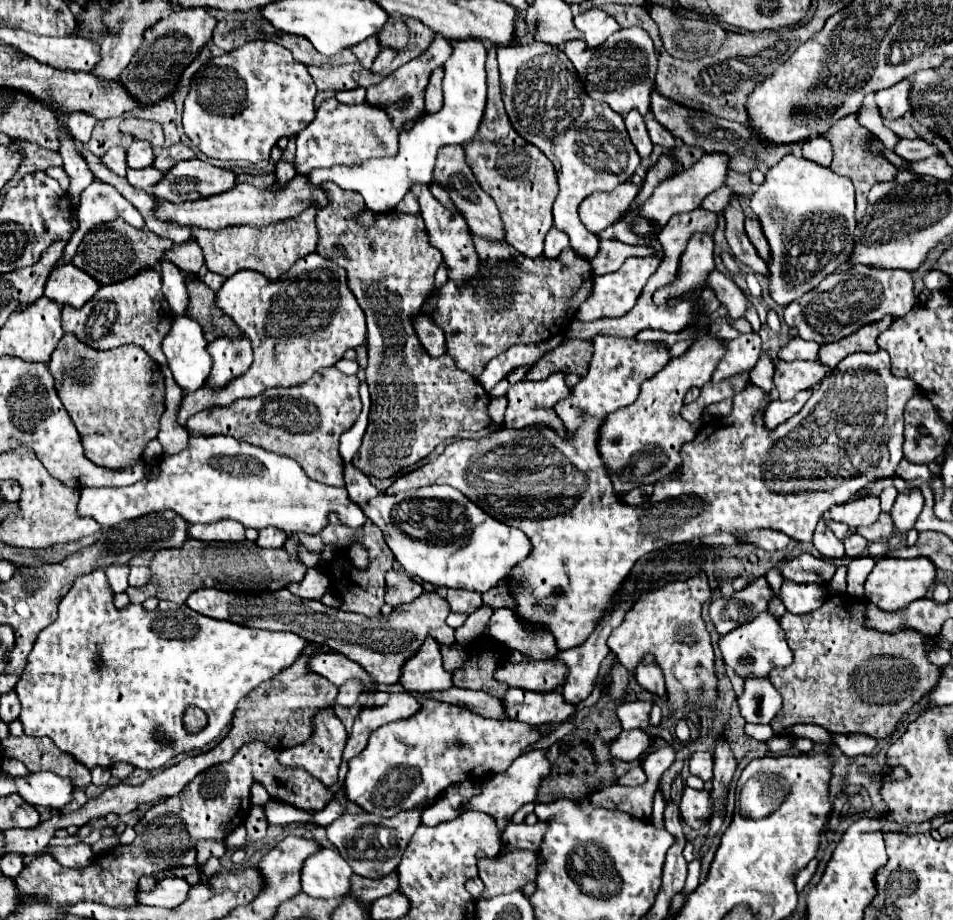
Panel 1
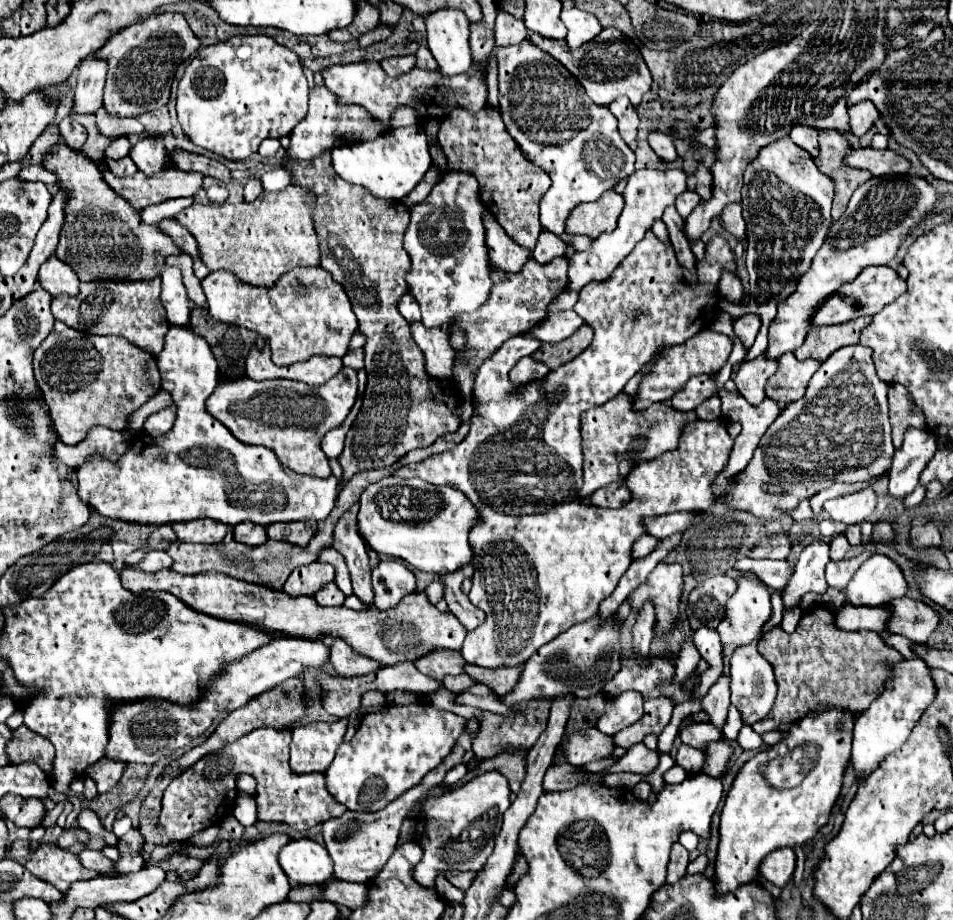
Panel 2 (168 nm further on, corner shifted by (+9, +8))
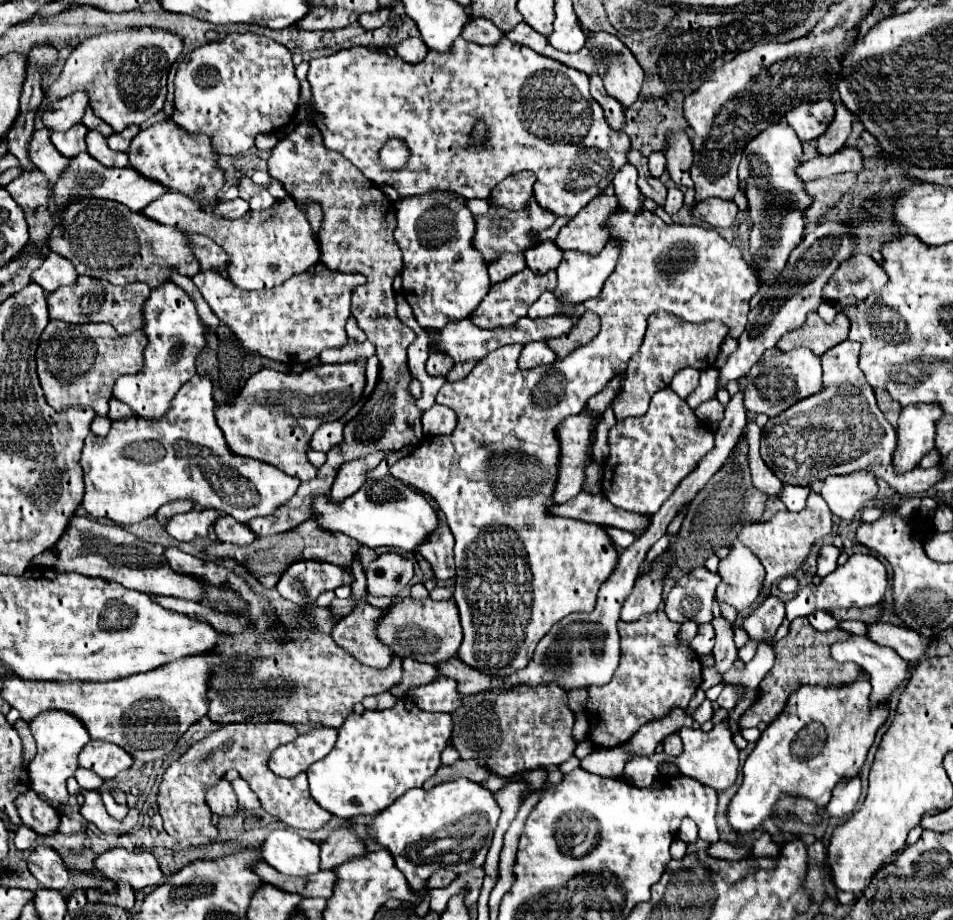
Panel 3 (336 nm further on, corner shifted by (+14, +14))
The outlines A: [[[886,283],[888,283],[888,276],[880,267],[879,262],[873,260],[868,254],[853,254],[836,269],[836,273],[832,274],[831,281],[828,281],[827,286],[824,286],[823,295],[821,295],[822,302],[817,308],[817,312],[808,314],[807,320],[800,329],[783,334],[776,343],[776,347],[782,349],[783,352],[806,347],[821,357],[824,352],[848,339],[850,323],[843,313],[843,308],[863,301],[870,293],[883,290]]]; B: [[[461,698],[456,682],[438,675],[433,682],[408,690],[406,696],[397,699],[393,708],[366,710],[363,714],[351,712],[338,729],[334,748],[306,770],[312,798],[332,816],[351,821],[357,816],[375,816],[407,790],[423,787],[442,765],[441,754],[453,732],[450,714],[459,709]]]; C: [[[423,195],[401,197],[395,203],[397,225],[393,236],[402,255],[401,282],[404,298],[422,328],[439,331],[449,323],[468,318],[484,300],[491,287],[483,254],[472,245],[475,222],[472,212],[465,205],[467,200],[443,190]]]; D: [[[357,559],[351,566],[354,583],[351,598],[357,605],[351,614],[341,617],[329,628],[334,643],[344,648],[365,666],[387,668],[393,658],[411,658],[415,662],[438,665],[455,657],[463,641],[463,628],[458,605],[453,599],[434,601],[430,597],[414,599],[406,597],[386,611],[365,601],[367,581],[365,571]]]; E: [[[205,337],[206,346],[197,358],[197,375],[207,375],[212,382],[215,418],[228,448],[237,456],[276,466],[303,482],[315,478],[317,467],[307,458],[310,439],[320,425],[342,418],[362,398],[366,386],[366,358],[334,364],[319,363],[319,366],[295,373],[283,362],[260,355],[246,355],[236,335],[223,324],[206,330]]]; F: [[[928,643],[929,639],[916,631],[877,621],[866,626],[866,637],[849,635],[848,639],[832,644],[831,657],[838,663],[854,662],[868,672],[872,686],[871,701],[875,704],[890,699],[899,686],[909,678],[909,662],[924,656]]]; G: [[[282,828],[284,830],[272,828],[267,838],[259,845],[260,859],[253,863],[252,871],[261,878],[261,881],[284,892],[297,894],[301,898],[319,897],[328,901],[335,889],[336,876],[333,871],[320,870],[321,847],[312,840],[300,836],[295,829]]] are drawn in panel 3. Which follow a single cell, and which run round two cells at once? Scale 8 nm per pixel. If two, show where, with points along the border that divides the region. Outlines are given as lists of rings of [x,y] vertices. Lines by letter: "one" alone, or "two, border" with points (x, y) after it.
A: two, border (842, 311), (830, 322), (825, 321), (817, 312)
B: two, border (406, 696), (422, 710), (447, 712), (449, 714)
C: one
D: two, border (385, 611), (377, 624), (378, 637), (395, 656)
E: two, border (289, 371), (259, 369), (231, 400), (222, 404), (215, 403)
F: two, border (866, 637), (875, 643), (893, 649), (908, 663)
G: two, border (260, 858), (287, 876), (307, 876), (320, 870)

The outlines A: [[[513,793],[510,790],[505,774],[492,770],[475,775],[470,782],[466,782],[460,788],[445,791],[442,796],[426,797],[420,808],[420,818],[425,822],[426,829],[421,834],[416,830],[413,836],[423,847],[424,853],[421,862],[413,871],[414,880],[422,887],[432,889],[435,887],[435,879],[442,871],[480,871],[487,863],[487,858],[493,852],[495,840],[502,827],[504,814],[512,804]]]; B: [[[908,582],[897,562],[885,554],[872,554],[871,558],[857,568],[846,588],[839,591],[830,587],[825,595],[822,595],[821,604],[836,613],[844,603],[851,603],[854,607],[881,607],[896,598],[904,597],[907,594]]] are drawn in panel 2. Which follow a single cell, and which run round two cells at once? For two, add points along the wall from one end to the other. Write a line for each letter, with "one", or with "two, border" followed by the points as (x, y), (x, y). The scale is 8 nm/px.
A: one
B: one

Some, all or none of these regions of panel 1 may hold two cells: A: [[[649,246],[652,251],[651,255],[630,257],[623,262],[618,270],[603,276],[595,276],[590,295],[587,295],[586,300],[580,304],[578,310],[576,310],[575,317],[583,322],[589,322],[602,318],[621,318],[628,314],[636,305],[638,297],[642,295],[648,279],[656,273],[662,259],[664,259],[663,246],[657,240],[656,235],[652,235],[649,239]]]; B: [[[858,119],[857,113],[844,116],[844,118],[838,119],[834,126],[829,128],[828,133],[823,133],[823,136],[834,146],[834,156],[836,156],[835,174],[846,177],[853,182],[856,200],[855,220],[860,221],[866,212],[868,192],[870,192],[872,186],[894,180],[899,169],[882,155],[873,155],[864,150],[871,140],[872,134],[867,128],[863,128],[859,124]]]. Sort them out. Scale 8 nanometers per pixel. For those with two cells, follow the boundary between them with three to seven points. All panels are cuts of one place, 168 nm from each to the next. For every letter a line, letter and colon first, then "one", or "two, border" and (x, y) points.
A: one
B: one

